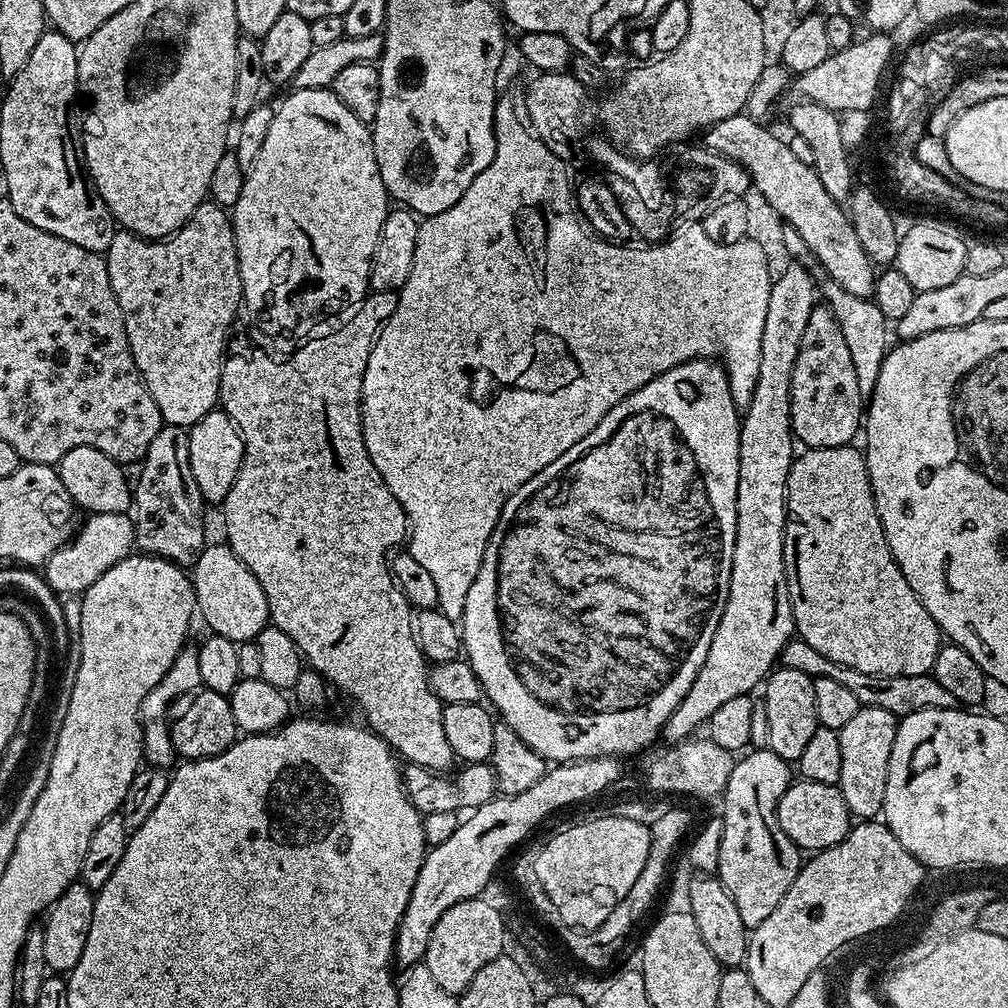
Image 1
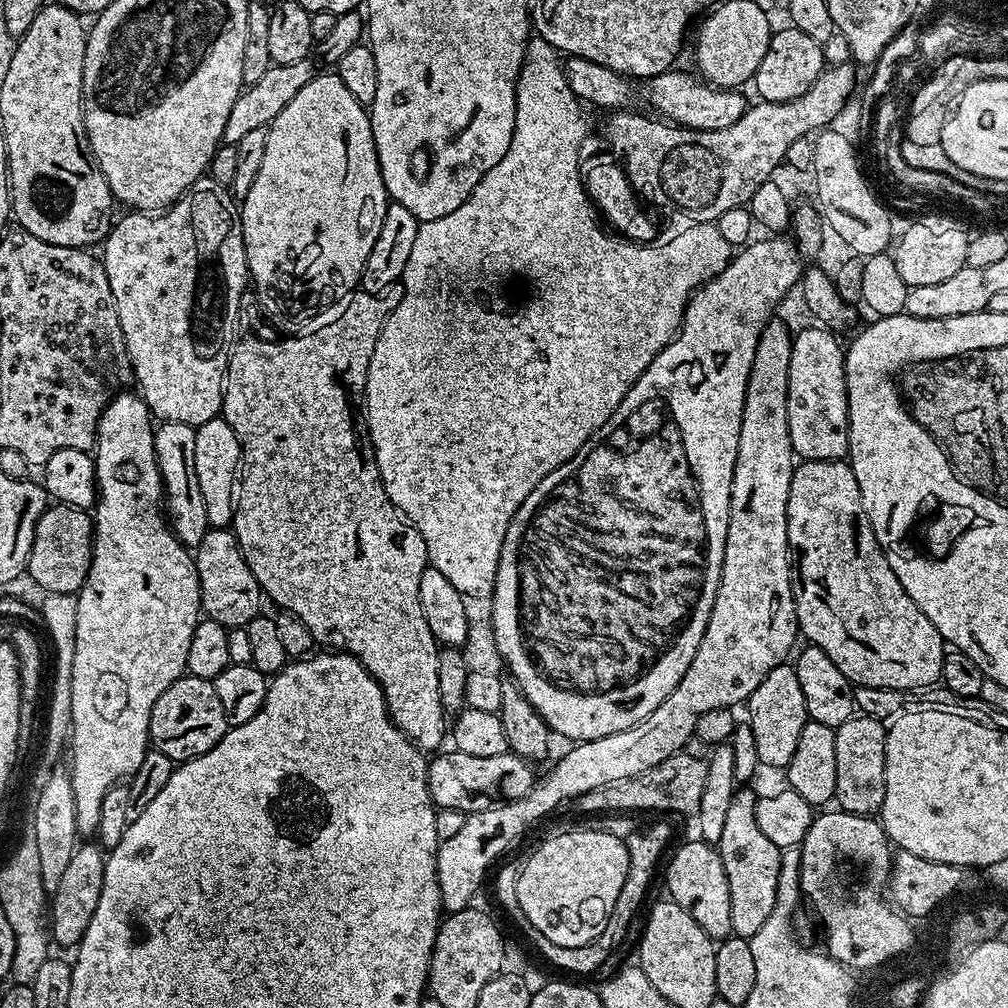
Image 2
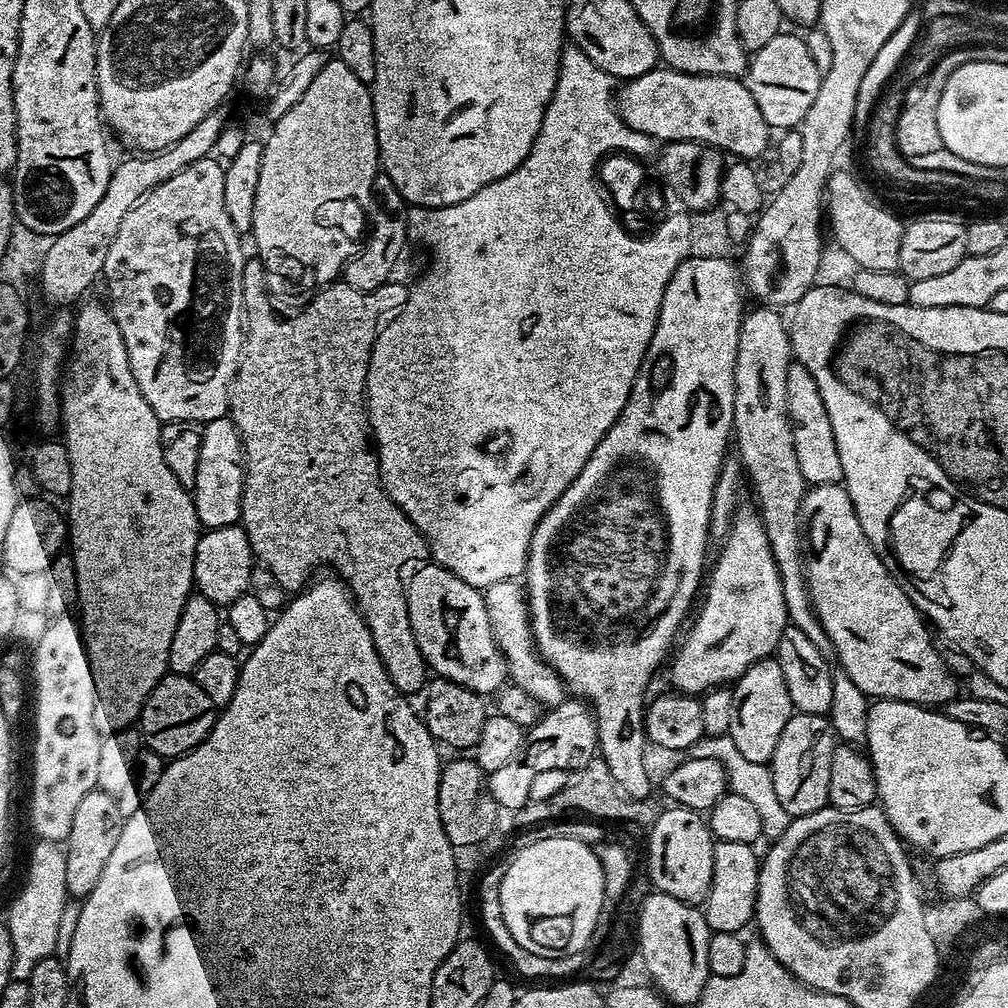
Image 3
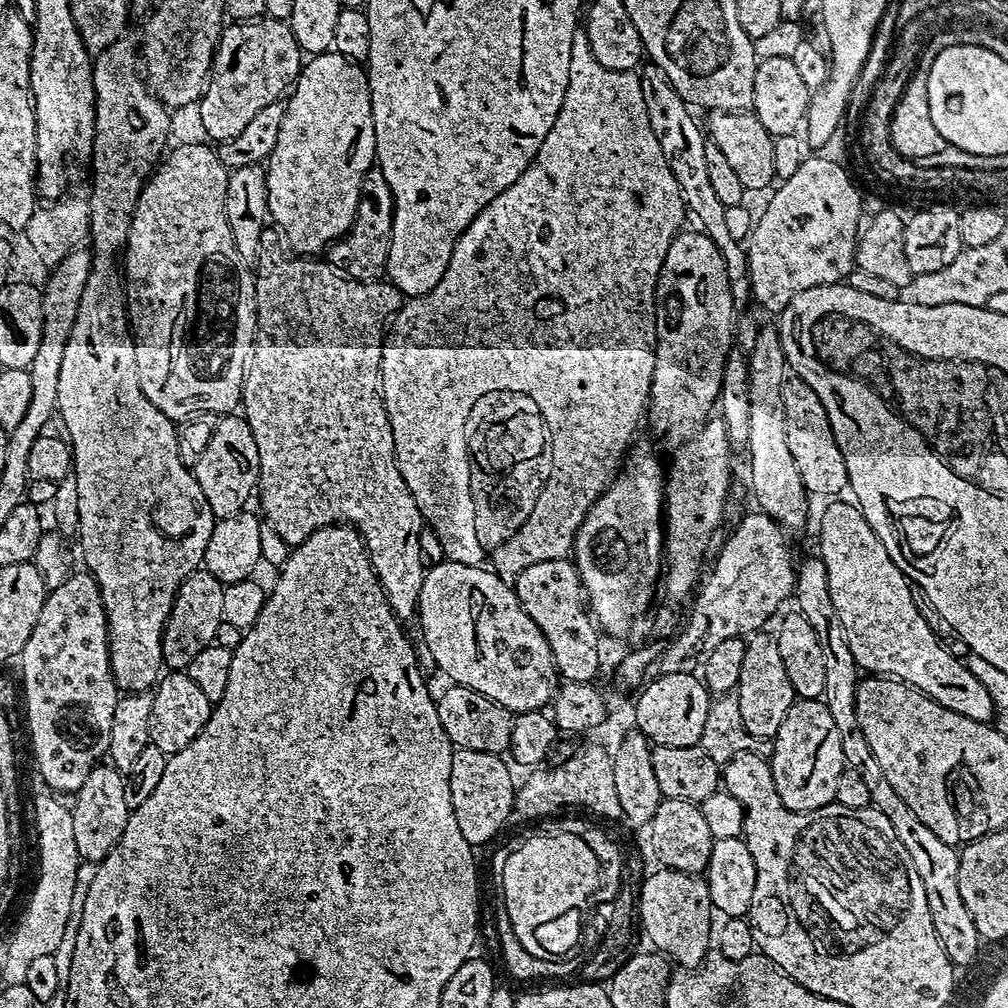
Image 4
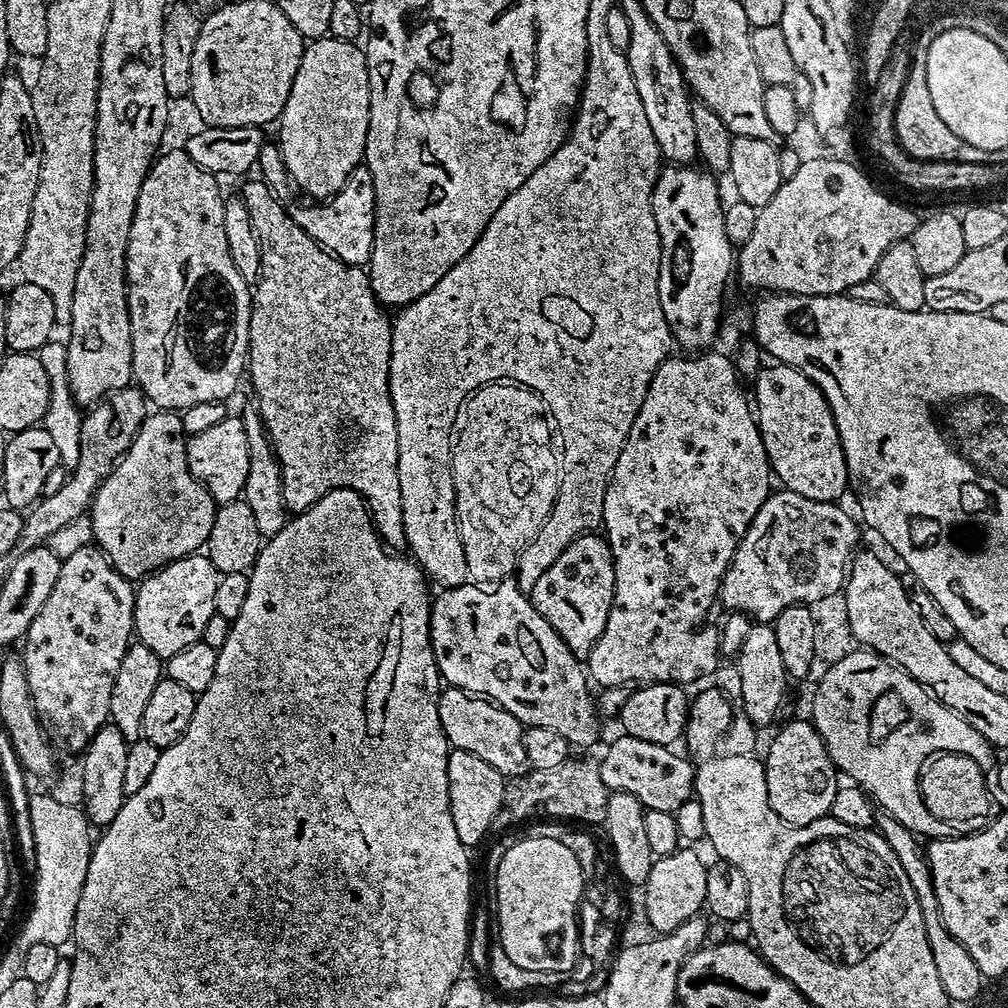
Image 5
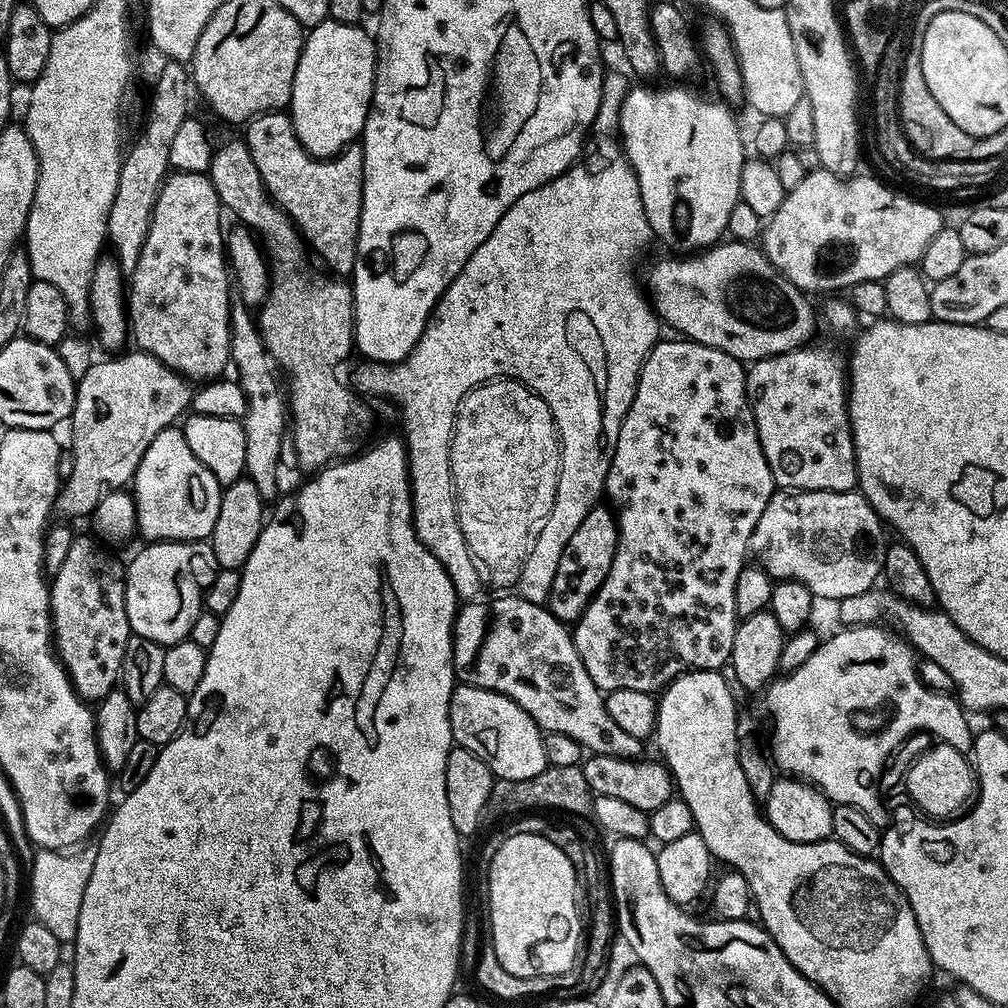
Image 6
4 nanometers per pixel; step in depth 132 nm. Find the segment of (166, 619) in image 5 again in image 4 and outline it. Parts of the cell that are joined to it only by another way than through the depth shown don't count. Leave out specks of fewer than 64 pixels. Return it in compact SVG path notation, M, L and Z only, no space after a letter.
M206 570L191 572L176 592L172 602L172 609L168 620L164 623L164 630L160 633L164 664L172 670L187 669L188 663L198 654L198 650L207 648L217 639L222 629L222 590L224 585L214 574Z

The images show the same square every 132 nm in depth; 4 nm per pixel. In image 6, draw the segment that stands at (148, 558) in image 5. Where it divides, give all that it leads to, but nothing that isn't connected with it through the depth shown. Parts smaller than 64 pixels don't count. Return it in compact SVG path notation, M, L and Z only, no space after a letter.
M179 427L163 429L150 443L130 481L130 491L136 499L136 527L145 541L207 541L214 522L218 522L222 486L218 478L194 458L194 450L190 450Z

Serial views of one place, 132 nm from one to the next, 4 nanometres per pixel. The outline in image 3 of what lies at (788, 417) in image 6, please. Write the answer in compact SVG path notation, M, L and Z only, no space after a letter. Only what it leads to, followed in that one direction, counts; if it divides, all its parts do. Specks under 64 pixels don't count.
M799 362L793 363L788 375L788 411L792 414L794 448L805 481L812 486L841 483L844 479L844 467L839 446L836 444L835 430L825 408L825 400L820 396L816 379L807 367Z

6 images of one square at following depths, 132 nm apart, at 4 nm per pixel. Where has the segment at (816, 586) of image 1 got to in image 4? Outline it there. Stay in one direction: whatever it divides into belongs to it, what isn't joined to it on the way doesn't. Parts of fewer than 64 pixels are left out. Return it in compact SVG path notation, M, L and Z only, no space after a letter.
M840 502L829 503L832 505L820 516L818 558L826 566L830 598L834 602L834 610L838 610L838 618L846 634L850 654L854 654L857 669L864 671L865 668L865 673L909 684L934 702L946 706L946 710L954 710L954 714L962 714L971 720L991 721L994 709L990 694L986 694L986 686L982 686L982 682L970 674L967 663L961 657L949 654L947 647L936 637L933 625L928 625L927 618L920 613L920 608L912 597L913 585L908 577L900 573L890 554L886 554L886 546L882 546L874 530L870 530L866 518L855 503L836 503Z

